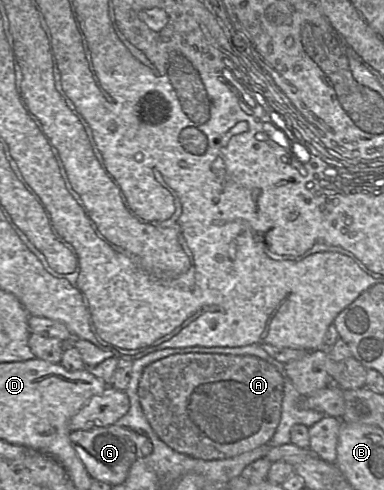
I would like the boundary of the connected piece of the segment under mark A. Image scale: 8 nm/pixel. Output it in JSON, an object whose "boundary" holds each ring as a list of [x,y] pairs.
{"boundary":[[[185,353],[148,365],[139,381],[138,397],[149,425],[162,442],[178,453],[212,461],[233,458],[269,444],[281,419],[283,389],[282,375],[256,356]]]}

